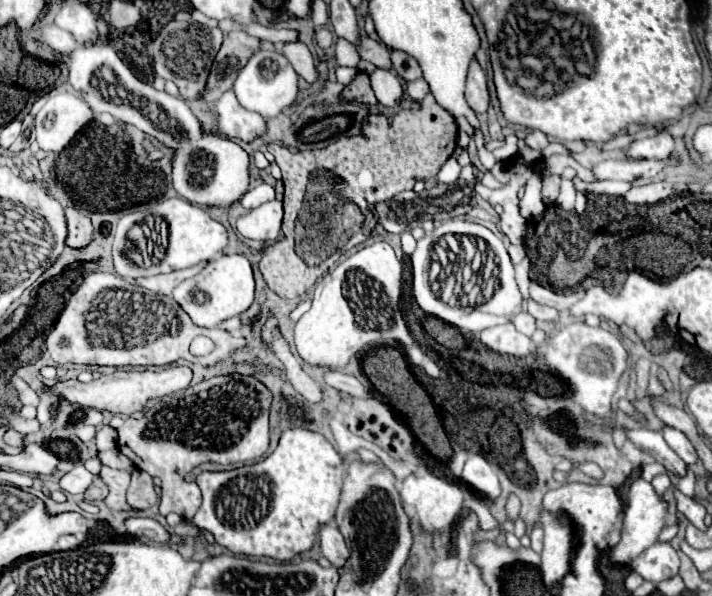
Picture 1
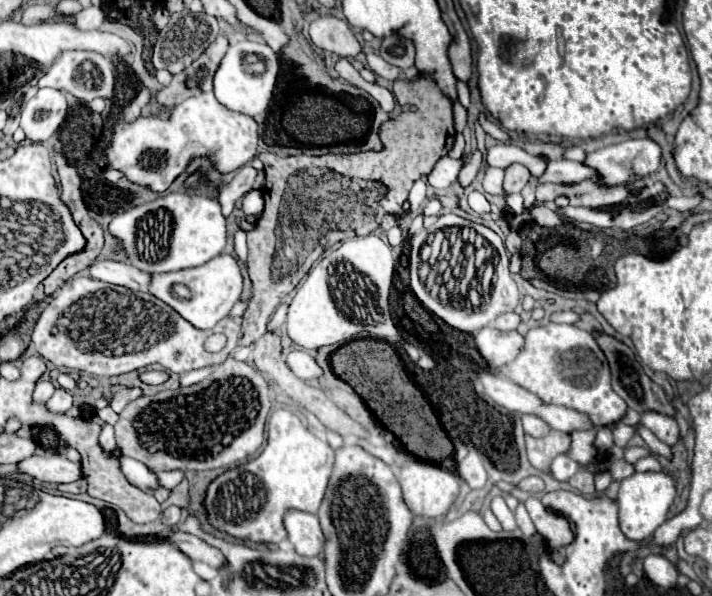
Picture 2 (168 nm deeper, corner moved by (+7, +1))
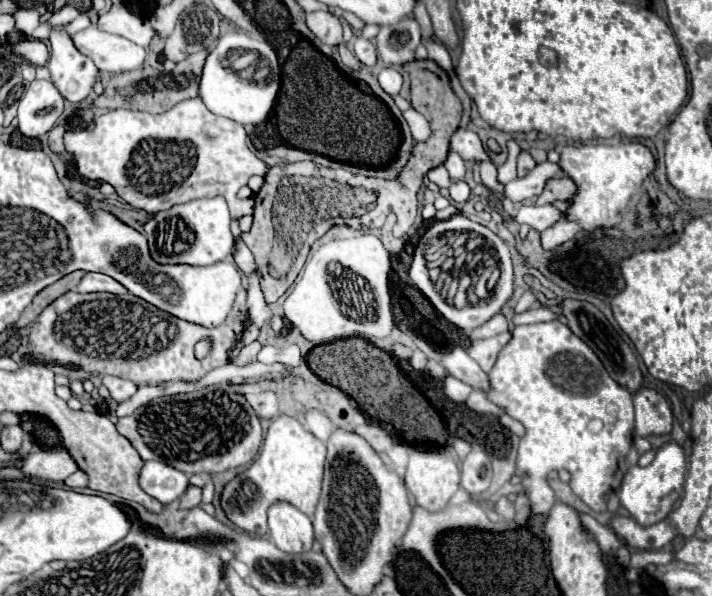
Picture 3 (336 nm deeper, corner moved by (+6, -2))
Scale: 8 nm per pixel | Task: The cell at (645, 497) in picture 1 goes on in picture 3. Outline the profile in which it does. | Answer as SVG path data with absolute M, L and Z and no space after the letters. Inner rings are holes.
M674 440L662 444L656 450L654 460L646 468L636 468L632 466L628 474L622 480L622 486L618 488L618 498L620 504L628 510L628 514L642 526L656 524L668 516L672 510L674 502L678 500L684 484L684 474L686 474L686 454L682 446L678 446Z

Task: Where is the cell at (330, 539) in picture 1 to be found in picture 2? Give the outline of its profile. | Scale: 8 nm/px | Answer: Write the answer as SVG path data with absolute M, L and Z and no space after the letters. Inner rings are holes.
M287 511L285 515L287 539L295 545L295 551L305 557L317 557L325 549L325 535L313 513Z

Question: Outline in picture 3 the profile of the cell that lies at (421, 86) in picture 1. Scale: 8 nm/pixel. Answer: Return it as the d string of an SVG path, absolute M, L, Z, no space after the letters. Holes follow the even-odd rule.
M362 34L356 36L356 40L354 40L354 54L366 66L374 66L376 64L376 46L370 40L366 40Z

